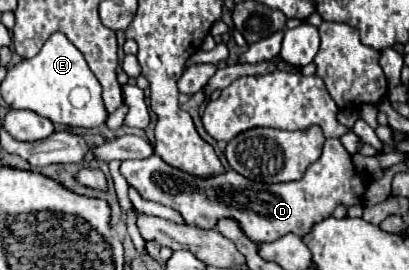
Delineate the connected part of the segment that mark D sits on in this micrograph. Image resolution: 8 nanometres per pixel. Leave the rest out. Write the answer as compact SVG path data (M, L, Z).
M326 139L320 159L308 167L302 179L290 183L256 183L246 177L238 177L234 171L226 171L222 177L210 177L210 181L198 181L198 177L190 177L188 173L170 167L158 155L122 161L120 173L144 199L180 211L188 225L212 229L218 219L234 217L244 233L256 243L270 243L286 233L304 237L316 223L328 219L338 205L364 205L364 195L370 183L370 179L362 177L362 173L354 169L352 157L342 147L340 139Z

